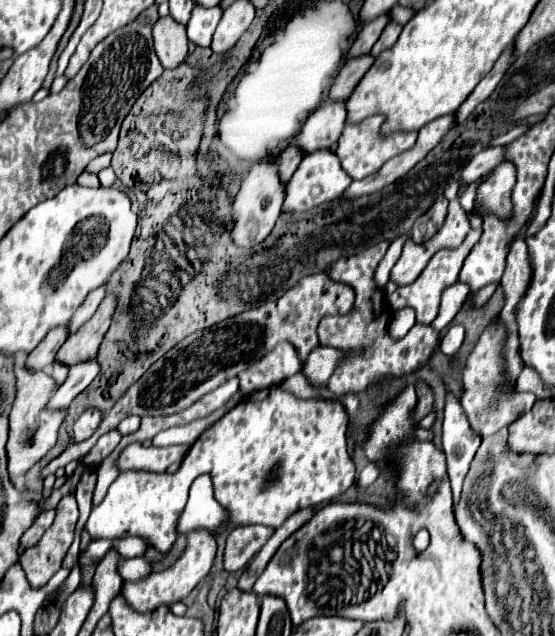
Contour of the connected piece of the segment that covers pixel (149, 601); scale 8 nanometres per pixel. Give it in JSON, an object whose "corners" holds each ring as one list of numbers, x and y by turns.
{"corners":[[203,528,203,530,189,532,185,552,171,568,167,568,163,572,151,572,149,576,145,576,137,582,123,582,121,594,131,608,135,608,137,612,143,612,143,614,151,612,163,604,169,606,173,602,181,602,197,586,198,581,208,575,215,560,215,552,217,552,217,542,215,542,215,536,211,536,211,530]]}

